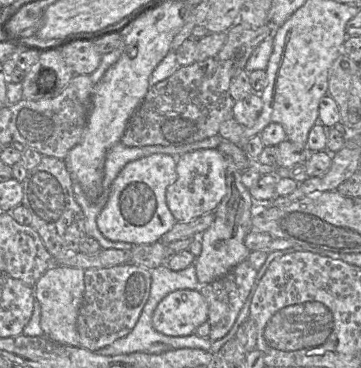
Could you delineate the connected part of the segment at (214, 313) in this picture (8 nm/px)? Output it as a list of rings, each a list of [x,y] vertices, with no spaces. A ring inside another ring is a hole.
[[[244,260],[224,276],[199,285],[208,305],[211,341],[223,338],[230,331],[250,294],[257,272]]]

